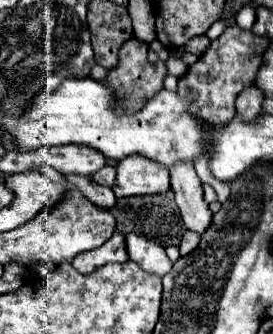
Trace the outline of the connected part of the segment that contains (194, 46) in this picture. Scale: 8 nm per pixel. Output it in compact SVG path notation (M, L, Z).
M195 36L193 40L189 40L189 44L187 44L187 48L181 48L181 50L177 50L177 52L171 52L171 54L175 54L175 56L181 56L183 52L193 52L193 54L203 54L207 48L209 48L209 44L211 44L211 40L207 38L207 36Z

